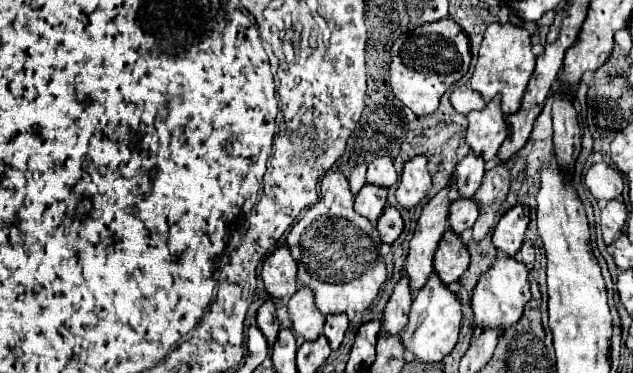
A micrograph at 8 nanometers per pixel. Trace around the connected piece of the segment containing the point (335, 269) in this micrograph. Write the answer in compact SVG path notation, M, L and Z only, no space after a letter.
M327 172L321 180L319 202L313 204L303 218L291 228L287 246L297 260L297 280L315 294L315 306L321 314L363 312L371 306L385 282L385 262L379 256L379 232L363 216L353 210L355 196L341 172Z

